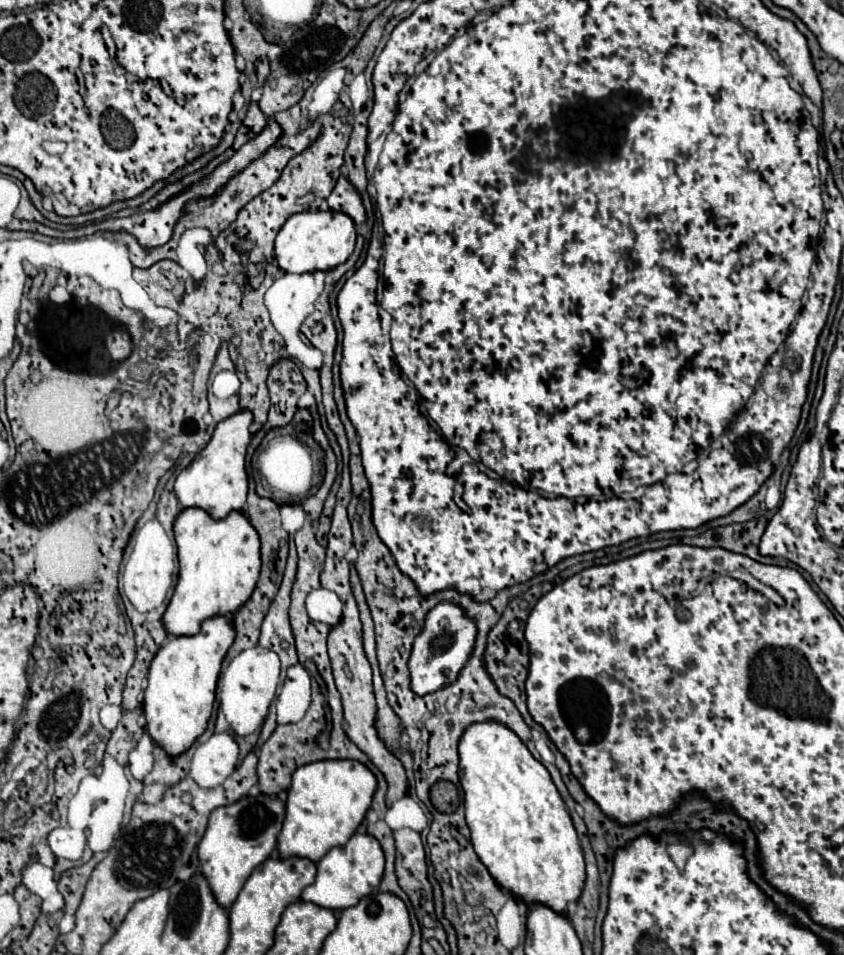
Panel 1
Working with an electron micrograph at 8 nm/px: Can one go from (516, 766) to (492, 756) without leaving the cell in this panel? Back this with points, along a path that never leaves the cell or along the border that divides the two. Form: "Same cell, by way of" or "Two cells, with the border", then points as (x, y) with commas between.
Same cell, by way of (504, 763)

